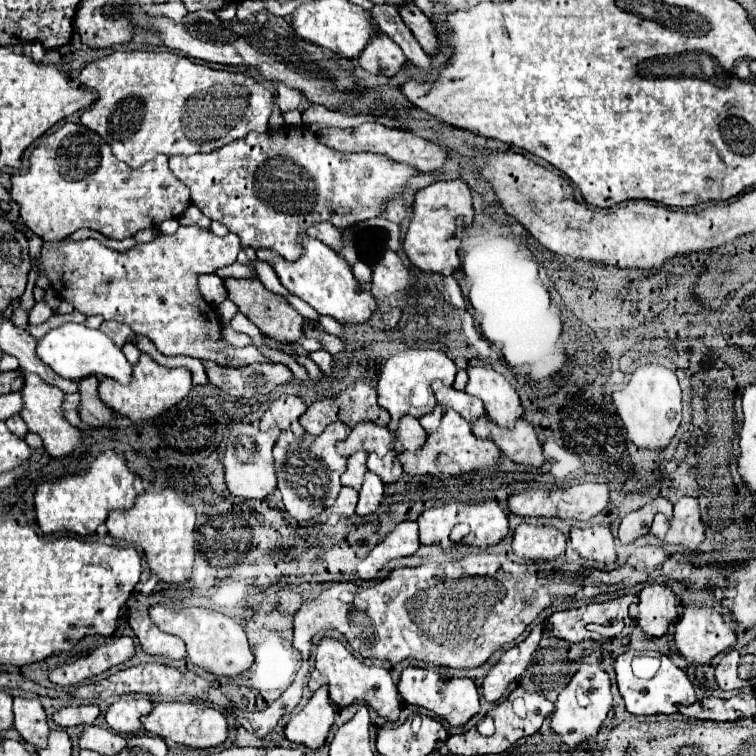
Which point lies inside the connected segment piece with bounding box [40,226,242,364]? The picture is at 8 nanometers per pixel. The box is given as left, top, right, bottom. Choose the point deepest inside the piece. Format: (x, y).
(152, 287)

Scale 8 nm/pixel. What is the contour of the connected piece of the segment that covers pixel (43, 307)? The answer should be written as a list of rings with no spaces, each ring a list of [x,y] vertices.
[[[44,300],[36,302],[35,306],[30,311],[30,325],[39,325],[47,321],[50,318],[50,307]]]

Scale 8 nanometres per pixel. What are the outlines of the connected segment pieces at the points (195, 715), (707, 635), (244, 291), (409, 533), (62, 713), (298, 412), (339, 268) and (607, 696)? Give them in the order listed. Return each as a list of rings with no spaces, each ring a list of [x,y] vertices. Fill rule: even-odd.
[[[154,702],[154,708],[148,716],[142,716],[142,726],[146,732],[162,736],[178,746],[192,746],[192,748],[210,748],[218,746],[226,740],[226,718],[222,712],[212,708],[210,704],[200,702]]]
[[[698,602],[686,604],[682,610],[680,620],[676,622],[676,648],[678,652],[690,662],[690,664],[704,664],[708,662],[712,656],[716,656],[718,652],[730,650],[736,646],[736,632],[728,626],[726,618],[712,606],[704,606]]]
[[[224,278],[224,286],[228,290],[228,298],[238,306],[238,310],[254,322],[260,332],[268,338],[280,340],[280,342],[296,342],[302,338],[302,322],[304,318],[286,304],[284,296],[274,294],[262,286],[260,280],[254,278]]]
[[[404,520],[394,530],[390,530],[384,540],[380,540],[368,556],[358,562],[358,576],[364,580],[372,580],[378,576],[378,570],[386,566],[390,558],[414,554],[420,548],[418,540],[418,522]]]
[[[80,704],[80,706],[66,706],[52,714],[52,720],[58,726],[76,726],[76,724],[94,724],[96,716],[100,714],[100,708],[94,704]]]
[[[280,396],[270,404],[270,408],[260,418],[260,428],[266,430],[270,426],[278,426],[280,430],[294,428],[298,418],[304,414],[306,404],[298,396]]]
[[[300,234],[296,238],[296,242],[302,246],[302,256],[296,262],[284,260],[270,248],[258,248],[256,256],[258,256],[258,260],[262,260],[274,268],[274,272],[280,278],[280,284],[288,292],[302,298],[318,314],[332,316],[338,322],[352,322],[352,324],[366,322],[376,308],[376,302],[374,302],[370,290],[366,288],[366,284],[358,284],[352,276],[352,268],[332,248],[328,248],[320,240],[316,240],[308,234],[306,236]]]
[[[582,664],[580,670],[572,676],[568,686],[558,694],[556,708],[552,712],[552,728],[562,736],[562,740],[574,748],[576,744],[588,740],[590,736],[596,736],[600,726],[604,724],[604,718],[608,710],[612,708],[612,694],[610,694],[610,678],[608,674],[592,664]]]

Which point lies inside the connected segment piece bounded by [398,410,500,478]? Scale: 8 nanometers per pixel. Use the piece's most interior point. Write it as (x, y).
(452, 449)

